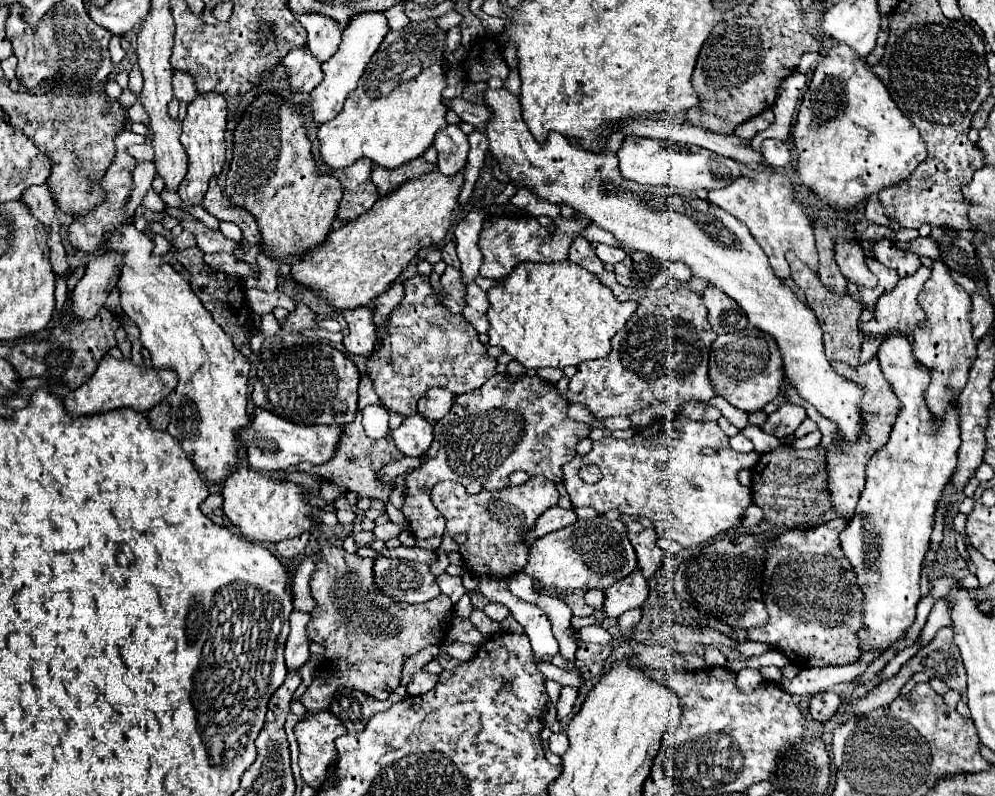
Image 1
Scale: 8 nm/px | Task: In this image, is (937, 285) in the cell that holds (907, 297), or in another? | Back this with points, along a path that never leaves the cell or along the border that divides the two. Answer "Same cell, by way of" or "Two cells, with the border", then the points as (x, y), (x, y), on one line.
Two cells, with the border (912, 338), (916, 328), (923, 325), (926, 321), (925, 310), (921, 307), (918, 298), (931, 273)

